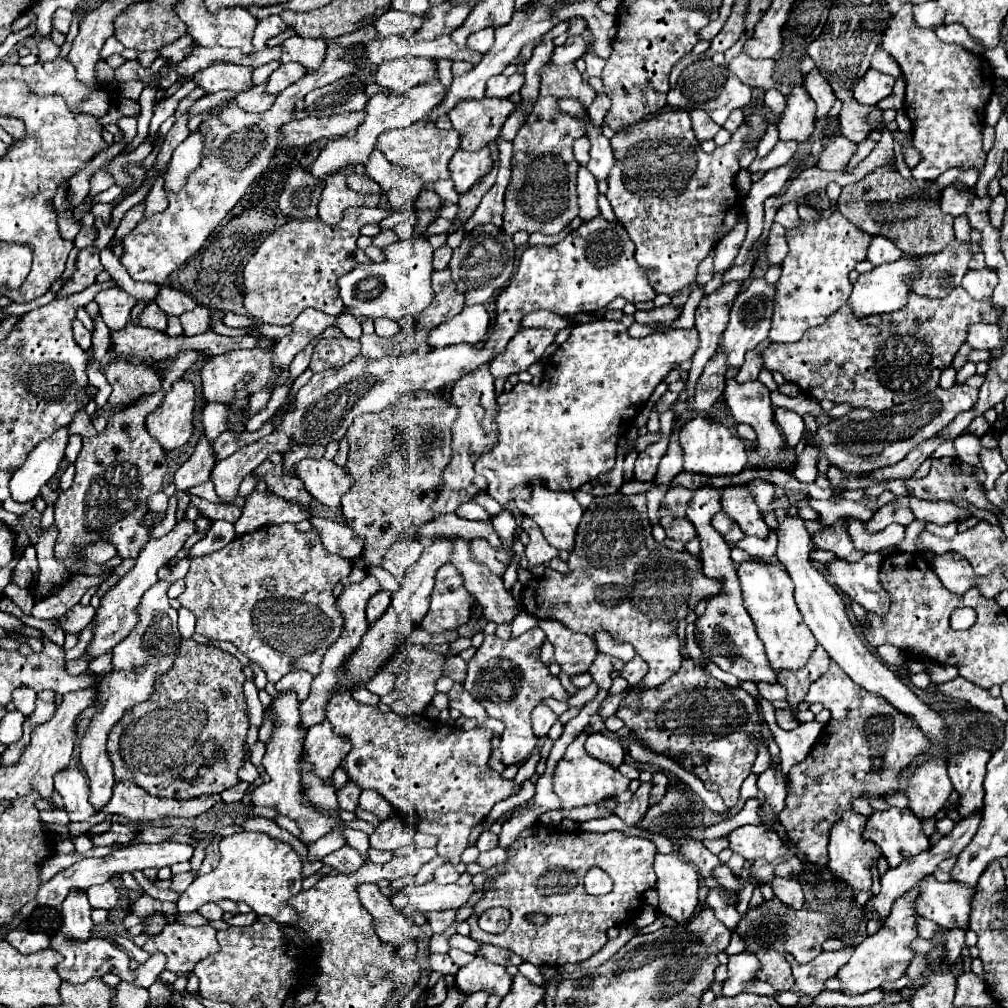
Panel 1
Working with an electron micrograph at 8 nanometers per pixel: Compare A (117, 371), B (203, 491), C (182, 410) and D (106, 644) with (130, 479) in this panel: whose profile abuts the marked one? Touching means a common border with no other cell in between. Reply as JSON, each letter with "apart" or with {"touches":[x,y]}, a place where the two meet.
{"A":{"touches":[149,393]},"B":"apart","C":{"touches":[154,410]},"D":{"touches":[142,548]}}

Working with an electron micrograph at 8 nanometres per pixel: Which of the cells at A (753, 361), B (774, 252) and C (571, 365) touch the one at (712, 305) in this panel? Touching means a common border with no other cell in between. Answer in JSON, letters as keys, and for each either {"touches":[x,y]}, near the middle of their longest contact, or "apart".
{"A":"apart","B":"apart","C":{"touches":[698,342]}}

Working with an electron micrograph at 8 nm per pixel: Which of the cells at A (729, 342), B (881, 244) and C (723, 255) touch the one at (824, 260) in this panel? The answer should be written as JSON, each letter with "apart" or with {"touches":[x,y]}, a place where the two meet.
{"A":{"touches":[772,310]},"B":{"touches":[867,247]},"C":"apart"}

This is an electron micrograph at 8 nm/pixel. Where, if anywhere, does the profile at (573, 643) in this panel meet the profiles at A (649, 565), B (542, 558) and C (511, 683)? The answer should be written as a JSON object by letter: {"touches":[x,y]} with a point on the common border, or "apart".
{"A":{"touches":[567,627]},"B":"apart","C":{"touches":[543,631]}}

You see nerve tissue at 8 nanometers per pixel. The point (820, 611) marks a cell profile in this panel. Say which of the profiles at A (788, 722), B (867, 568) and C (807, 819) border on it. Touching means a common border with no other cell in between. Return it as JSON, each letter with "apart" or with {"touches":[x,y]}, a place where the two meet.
{"A":"apart","B":{"touches":[834,584]},"C":{"touches":[883,698]}}

